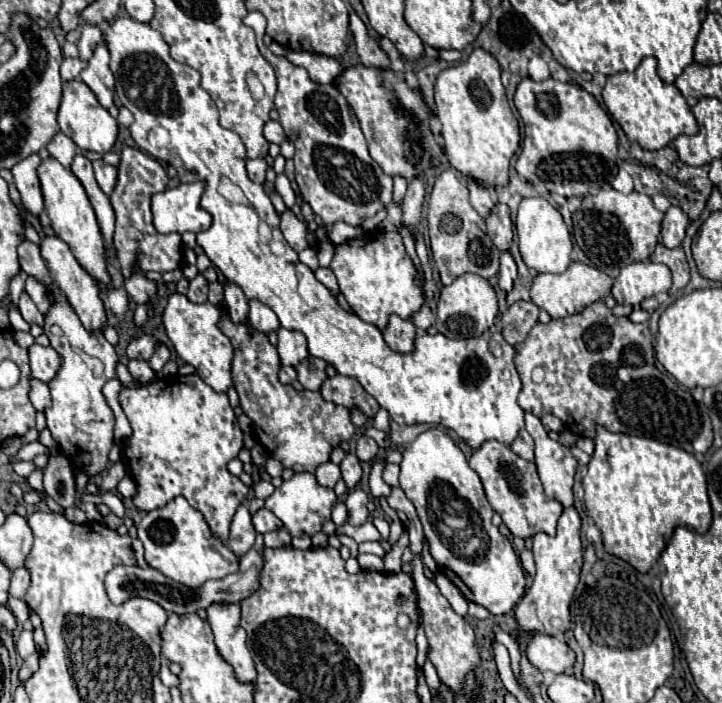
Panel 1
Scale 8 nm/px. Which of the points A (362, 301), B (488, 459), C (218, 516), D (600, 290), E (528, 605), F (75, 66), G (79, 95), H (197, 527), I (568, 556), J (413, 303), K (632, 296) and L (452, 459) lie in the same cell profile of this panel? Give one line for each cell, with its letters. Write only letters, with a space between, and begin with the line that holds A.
A J
B
C
D
E I
F
G
H
K
L

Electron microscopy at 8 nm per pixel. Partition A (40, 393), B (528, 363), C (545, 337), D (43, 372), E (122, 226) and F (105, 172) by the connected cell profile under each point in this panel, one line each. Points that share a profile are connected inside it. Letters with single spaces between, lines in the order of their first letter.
A
B C
D
E
F

